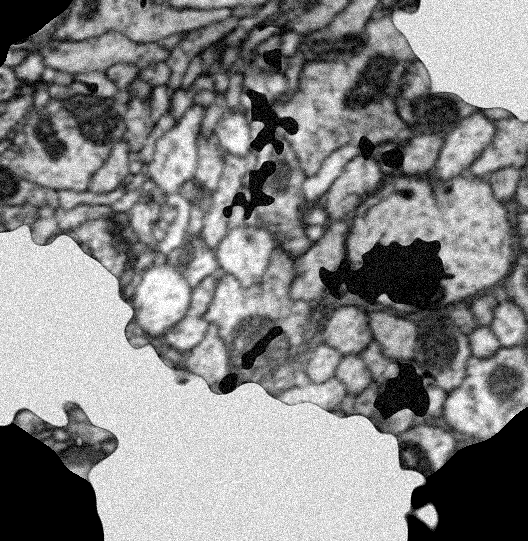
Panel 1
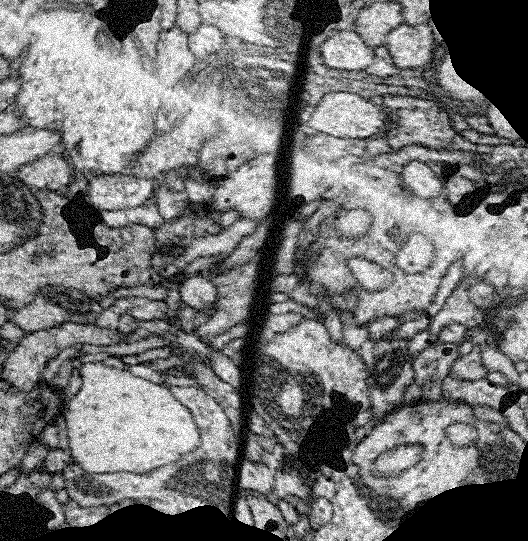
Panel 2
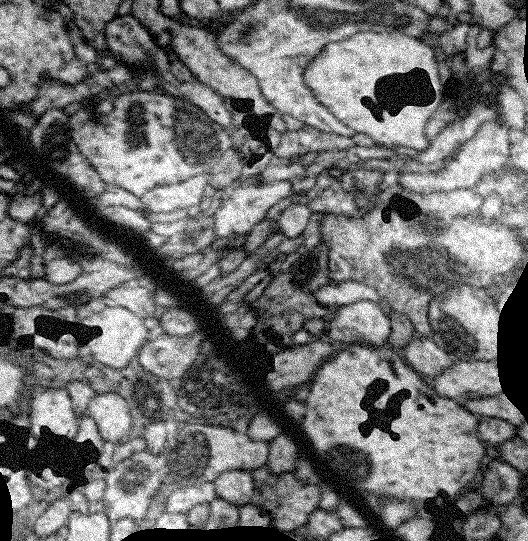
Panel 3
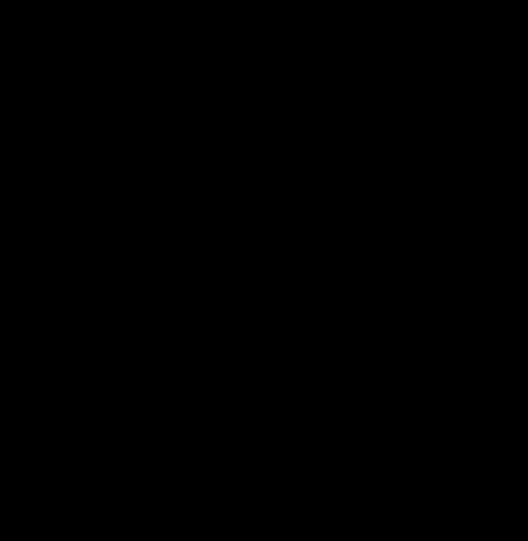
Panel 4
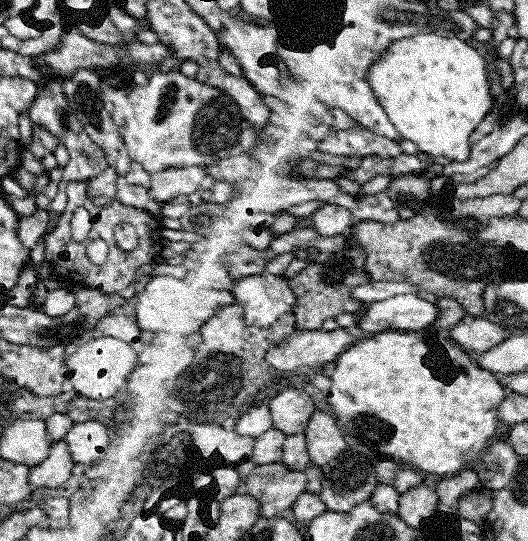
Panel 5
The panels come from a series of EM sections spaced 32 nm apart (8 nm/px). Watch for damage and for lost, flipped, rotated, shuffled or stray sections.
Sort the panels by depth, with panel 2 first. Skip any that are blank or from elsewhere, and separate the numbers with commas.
2, 1, 3, 5

